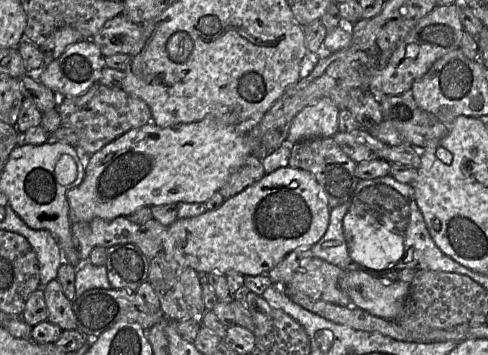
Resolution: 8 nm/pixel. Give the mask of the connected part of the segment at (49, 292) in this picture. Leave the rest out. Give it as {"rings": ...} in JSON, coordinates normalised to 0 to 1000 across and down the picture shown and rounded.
{"rings":[[[117,789],[102,792],[84,811],[98,873],[96,907],[131,930],[156,930],[156,899],[148,870],[148,848],[129,825]]]}

